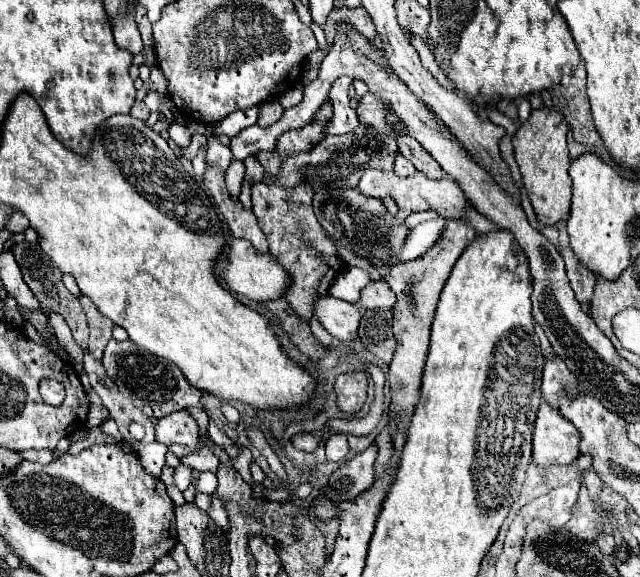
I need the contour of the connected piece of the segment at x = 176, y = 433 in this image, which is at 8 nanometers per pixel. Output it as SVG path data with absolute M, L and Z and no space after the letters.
M186 409L156 421L156 441L164 445L180 443L190 449L196 449L198 439L198 423Z

